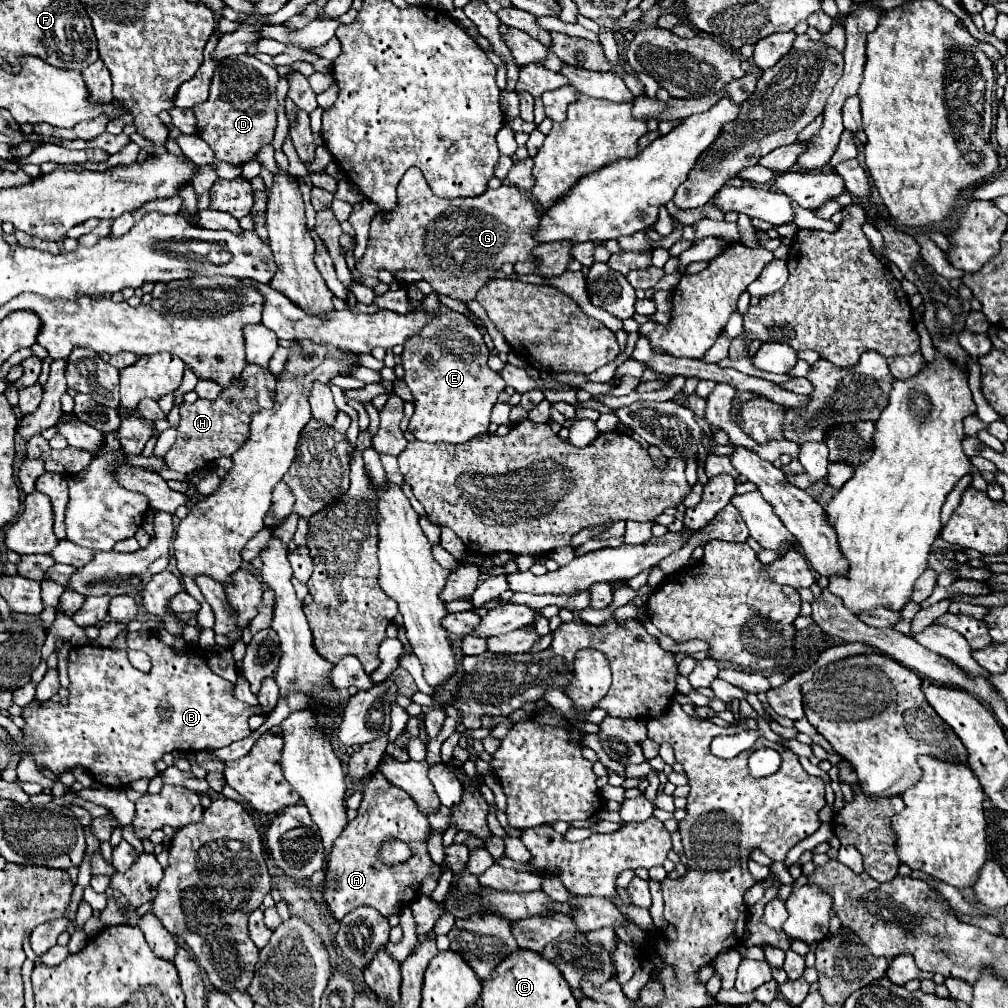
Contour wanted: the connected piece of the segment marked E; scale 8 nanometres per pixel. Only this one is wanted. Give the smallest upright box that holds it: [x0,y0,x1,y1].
[404,309,504,443]

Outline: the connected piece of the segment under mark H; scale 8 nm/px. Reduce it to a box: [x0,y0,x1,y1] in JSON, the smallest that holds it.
[166,365,276,473]

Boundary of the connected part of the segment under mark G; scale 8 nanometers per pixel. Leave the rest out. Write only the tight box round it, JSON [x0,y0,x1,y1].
[356,167,538,303]

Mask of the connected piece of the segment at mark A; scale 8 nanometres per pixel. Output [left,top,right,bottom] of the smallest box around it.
[322,771,442,923]

